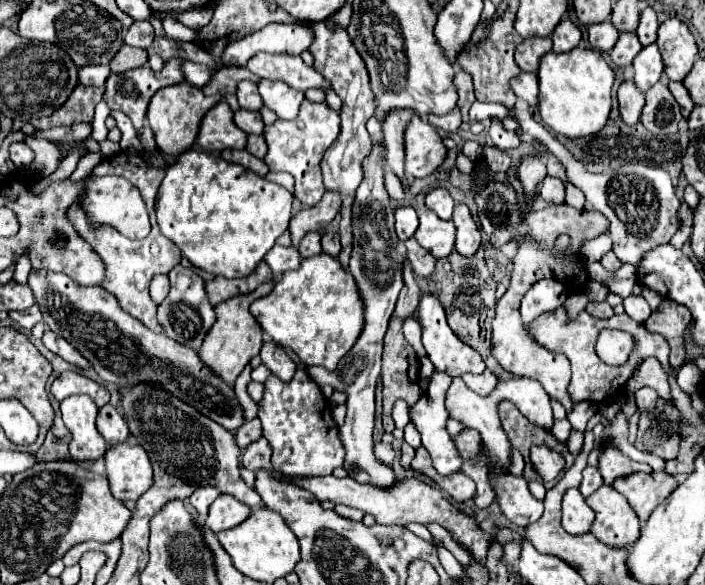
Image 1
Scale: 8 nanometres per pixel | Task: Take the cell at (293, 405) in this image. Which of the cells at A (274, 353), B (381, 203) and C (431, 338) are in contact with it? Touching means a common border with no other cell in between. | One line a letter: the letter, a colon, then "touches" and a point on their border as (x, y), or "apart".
A: touches (284, 379)
B: touches (342, 444)
C: apart

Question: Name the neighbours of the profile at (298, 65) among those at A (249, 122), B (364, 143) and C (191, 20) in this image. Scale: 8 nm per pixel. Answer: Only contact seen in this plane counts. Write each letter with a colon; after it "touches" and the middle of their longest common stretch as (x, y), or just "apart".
A: apart
B: touches (323, 75)
C: apart

